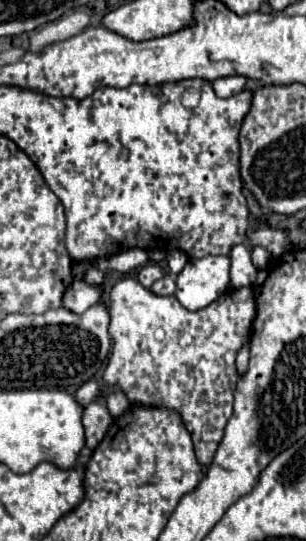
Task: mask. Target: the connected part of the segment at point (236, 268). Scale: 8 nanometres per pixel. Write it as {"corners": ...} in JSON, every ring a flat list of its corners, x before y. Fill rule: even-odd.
{"corners":[[235,244,229,250,229,260,231,260,231,284,235,288,253,286,253,280,257,276,257,268,251,262,247,246,245,244]]}

